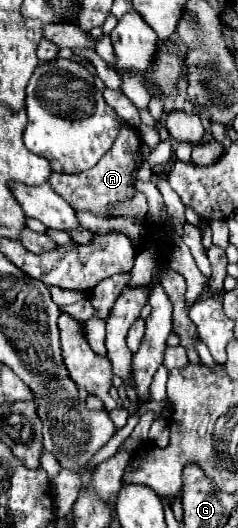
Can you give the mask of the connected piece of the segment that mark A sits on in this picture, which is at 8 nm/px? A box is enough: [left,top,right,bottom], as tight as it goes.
[50,117,142,217]

